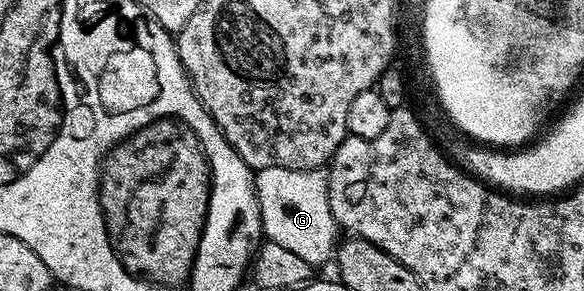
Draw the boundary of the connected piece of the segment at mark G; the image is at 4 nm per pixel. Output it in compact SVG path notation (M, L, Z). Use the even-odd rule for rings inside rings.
M273 165L257 170L254 189L258 193L258 206L265 240L280 243L280 247L293 251L309 265L321 267L336 253L336 226L328 199L328 173L325 168L289 169Z

